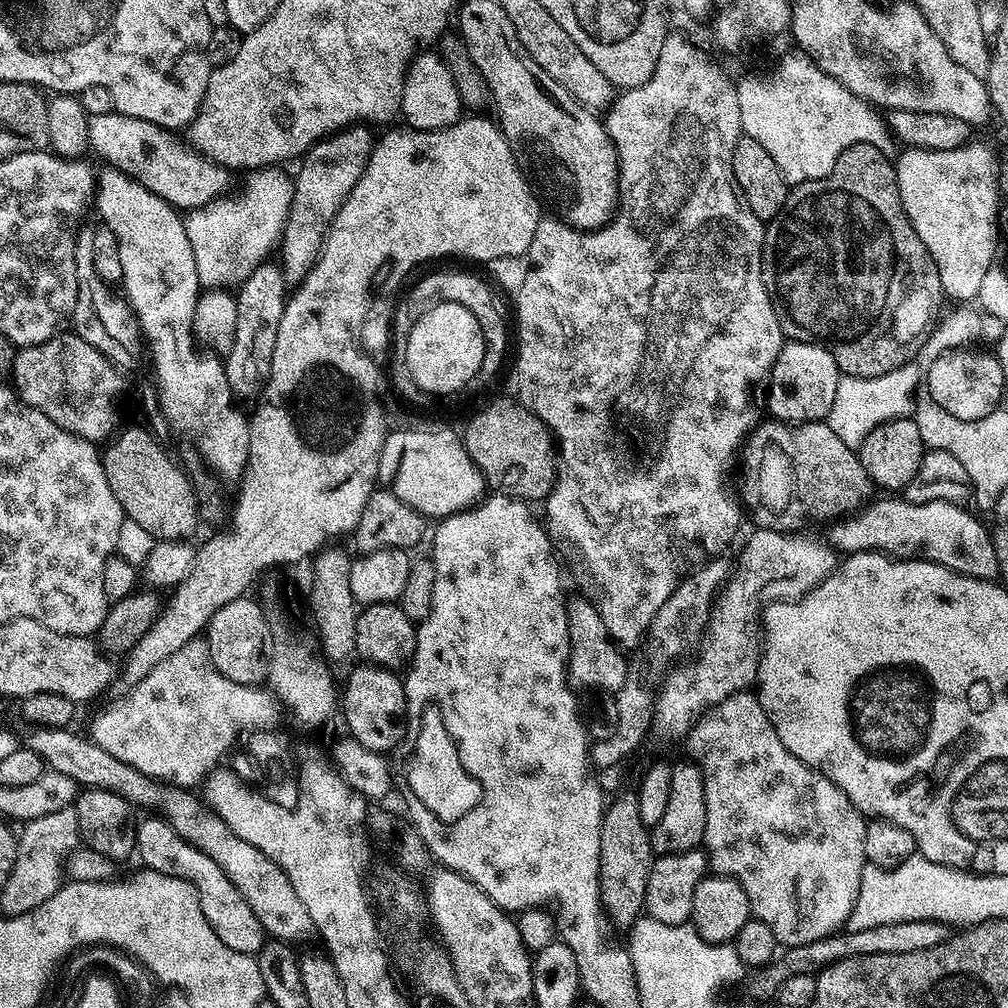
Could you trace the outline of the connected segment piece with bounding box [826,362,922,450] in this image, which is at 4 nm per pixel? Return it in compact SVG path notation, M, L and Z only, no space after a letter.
M916 362L902 365L898 370L890 370L890 374L882 374L878 378L858 378L844 376L837 387L833 408L829 412L826 423L846 442L846 446L859 449L860 443L878 425L888 420L908 418L913 415L917 405L916 387L922 384L922 368Z

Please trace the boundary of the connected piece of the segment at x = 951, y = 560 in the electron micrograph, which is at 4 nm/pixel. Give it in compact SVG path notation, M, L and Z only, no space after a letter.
M925 499L923 503L907 500L882 500L871 503L859 516L831 525L830 544L842 554L853 552L882 552L896 558L916 558L928 560L931 564L941 564L952 572L961 572L964 576L973 576L979 580L995 581L1001 575L1000 555L997 552L993 533L976 516L971 516L959 503L949 503L945 499Z

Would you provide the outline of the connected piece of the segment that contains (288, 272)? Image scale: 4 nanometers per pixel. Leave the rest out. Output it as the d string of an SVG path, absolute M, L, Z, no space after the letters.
M349 126L333 132L323 140L316 141L303 157L304 165L300 173L294 176L292 205L288 211L288 220L284 223L284 235L278 244L278 263L285 285L299 286L318 262L320 251L324 249L324 240L338 210L370 162L374 135L368 128L371 127Z

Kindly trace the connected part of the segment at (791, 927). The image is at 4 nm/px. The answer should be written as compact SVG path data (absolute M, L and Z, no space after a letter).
M737 694L723 703L717 704L705 711L693 723L691 732L686 737L688 748L692 751L691 759L702 761L704 774L704 789L706 790L706 830L704 831L703 847L710 859L710 868L713 873L722 876L731 876L746 890L750 898L750 906L755 919L766 922L770 930L774 930L777 941L788 948L797 948L806 942L820 940L823 936L831 936L841 931L848 923L848 916L852 913L852 907L856 901L856 895L862 882L862 870L865 866L864 851L866 850L866 817L859 812L846 798L846 794L830 778L811 768L809 764L803 764L786 746L782 746L782 738L774 730L770 718L764 713L764 707L759 699L748 697L748 694Z

